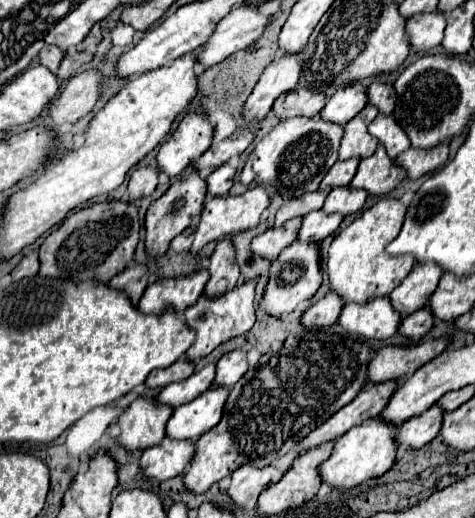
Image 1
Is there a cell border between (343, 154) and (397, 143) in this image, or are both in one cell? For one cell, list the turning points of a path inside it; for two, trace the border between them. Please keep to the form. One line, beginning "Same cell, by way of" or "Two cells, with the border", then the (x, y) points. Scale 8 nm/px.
Two cells, with the border (379, 115), (376, 116), (376, 119), (368, 126), (369, 135), (373, 137), (373, 139), (376, 139), (379, 145)

